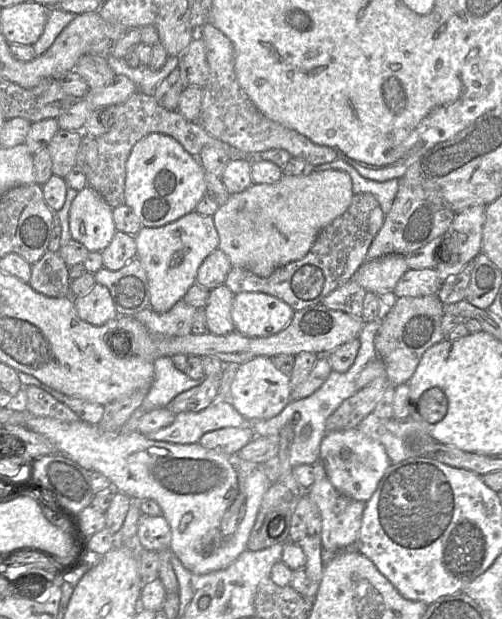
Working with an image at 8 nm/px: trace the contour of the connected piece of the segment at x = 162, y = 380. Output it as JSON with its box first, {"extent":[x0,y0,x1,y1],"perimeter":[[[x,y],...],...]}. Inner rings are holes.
{"extent":[119,356,204,434],"perimeter":[[[169,356],[157,358],[153,365],[154,379],[149,392],[120,429],[119,434],[137,431],[139,420],[143,415],[154,409],[166,407],[178,394],[199,386],[204,381],[204,378],[192,379],[186,373],[176,369]]]}

